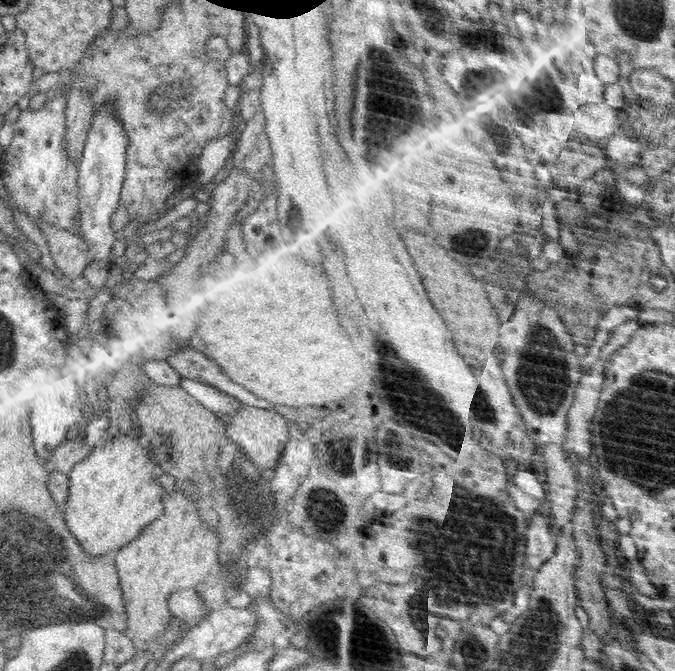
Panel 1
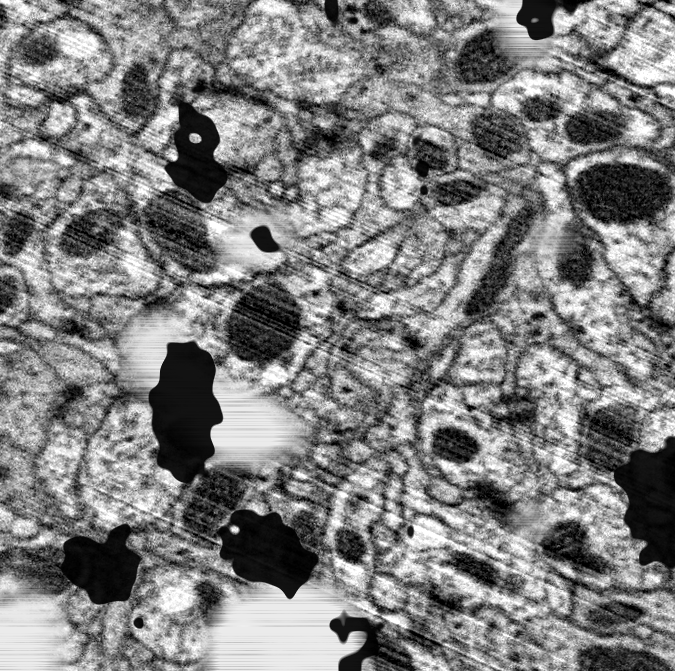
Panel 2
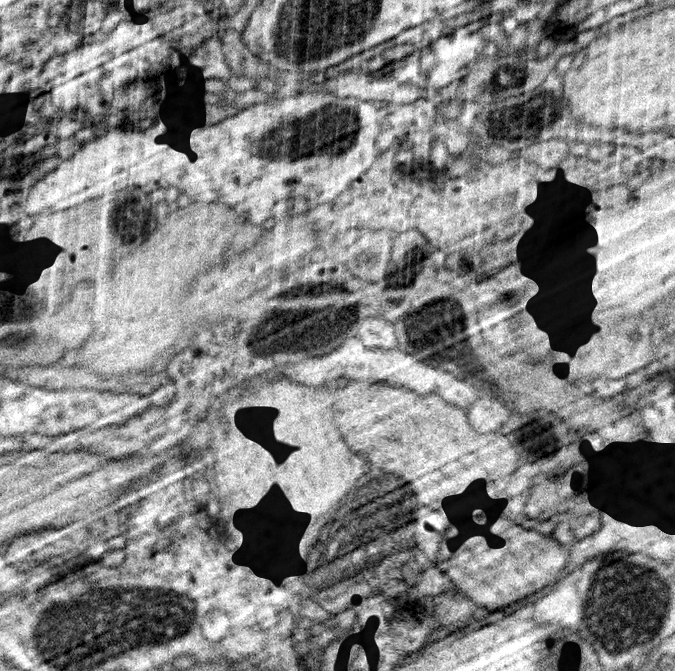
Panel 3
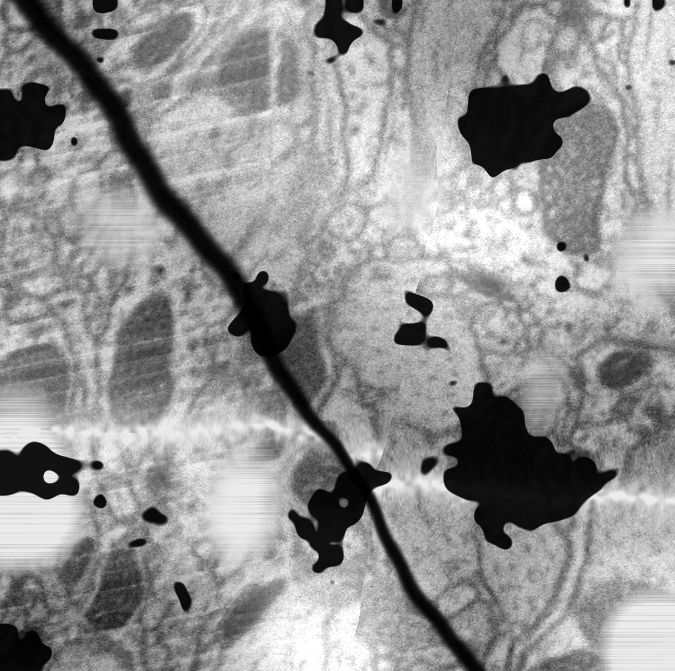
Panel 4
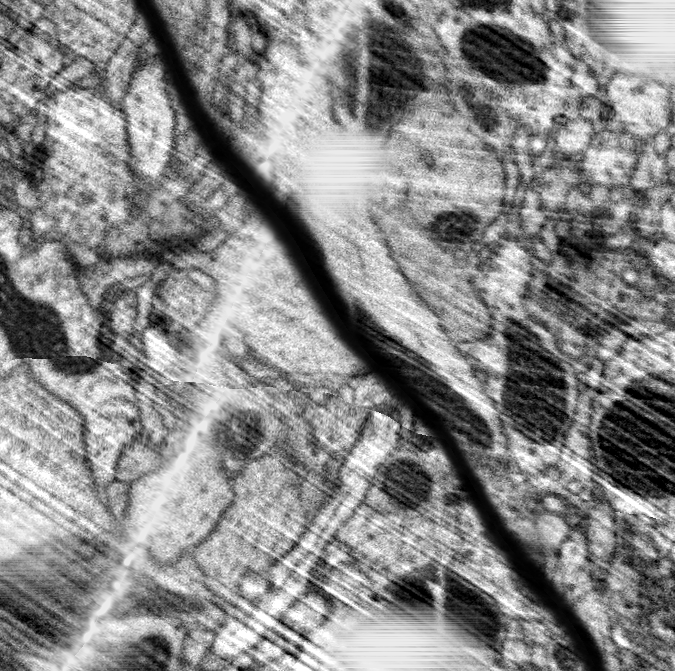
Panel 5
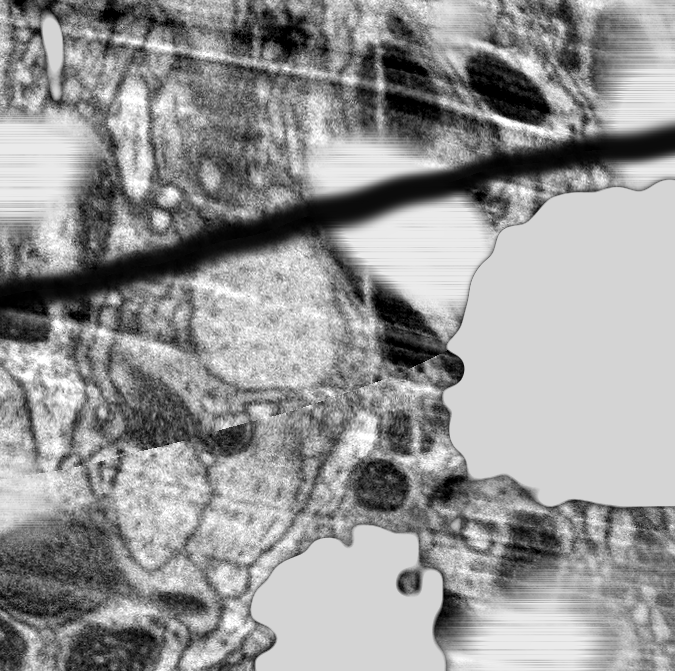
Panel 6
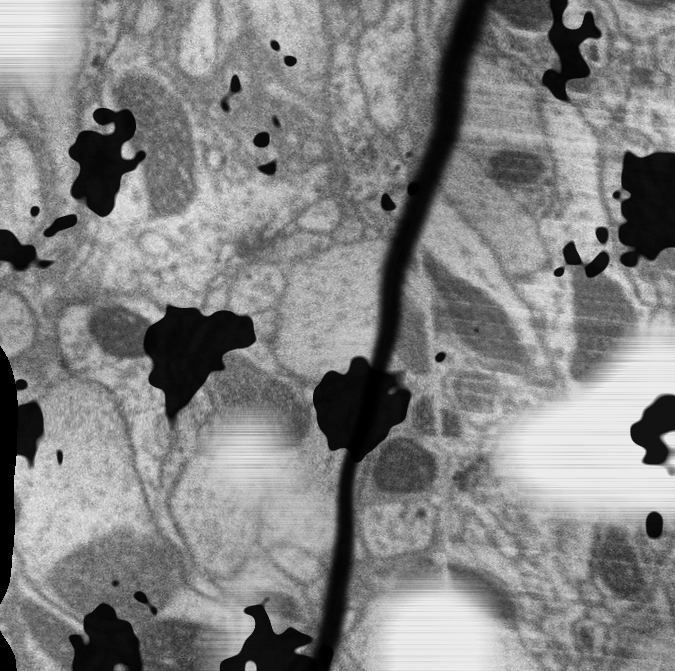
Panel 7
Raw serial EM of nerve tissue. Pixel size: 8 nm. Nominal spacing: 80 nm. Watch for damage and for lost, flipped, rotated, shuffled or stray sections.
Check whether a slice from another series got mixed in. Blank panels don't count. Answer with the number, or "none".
2

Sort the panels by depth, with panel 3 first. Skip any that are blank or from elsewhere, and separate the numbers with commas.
3, 4, 7, 6, 5, 1

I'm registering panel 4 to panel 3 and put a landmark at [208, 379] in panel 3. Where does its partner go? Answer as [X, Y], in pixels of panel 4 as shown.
[339, 267]

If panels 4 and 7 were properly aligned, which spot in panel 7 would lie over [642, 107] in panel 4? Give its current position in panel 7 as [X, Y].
[77, 72]

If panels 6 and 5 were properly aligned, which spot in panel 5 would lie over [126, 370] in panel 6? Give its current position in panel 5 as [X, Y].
[183, 397]

